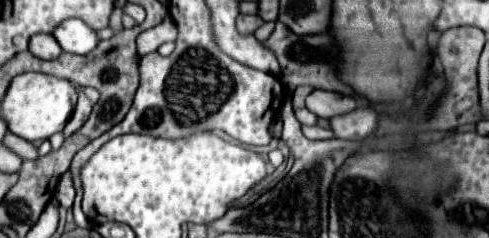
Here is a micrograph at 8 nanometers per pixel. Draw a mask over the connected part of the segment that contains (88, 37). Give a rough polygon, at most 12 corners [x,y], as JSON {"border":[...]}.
{"border":[[77,18],[65,20],[53,36],[69,54],[89,54],[97,32]]}

